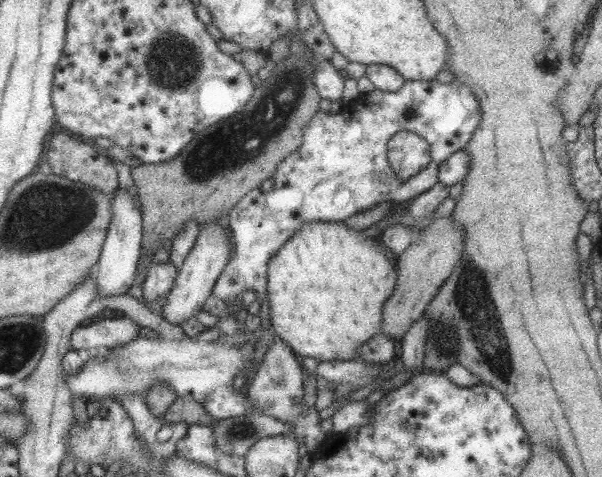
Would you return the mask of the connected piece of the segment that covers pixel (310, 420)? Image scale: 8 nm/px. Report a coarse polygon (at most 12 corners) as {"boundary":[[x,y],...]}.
{"boundary":[[276,334],[246,396],[288,422],[308,454],[326,438],[303,405],[300,358]]}

